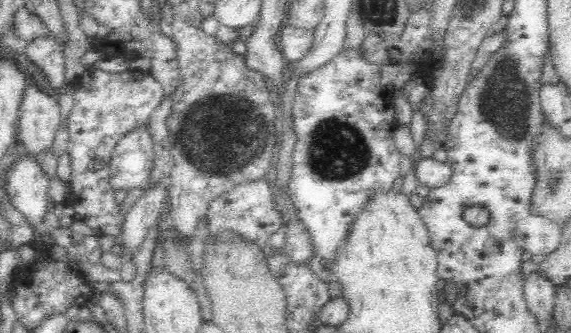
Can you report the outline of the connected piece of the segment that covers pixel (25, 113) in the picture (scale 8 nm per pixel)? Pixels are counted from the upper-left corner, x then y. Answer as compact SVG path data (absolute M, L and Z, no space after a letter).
M28 81L18 111L20 148L41 157L45 151L51 150L62 123L60 109L53 95L45 93L35 81Z

